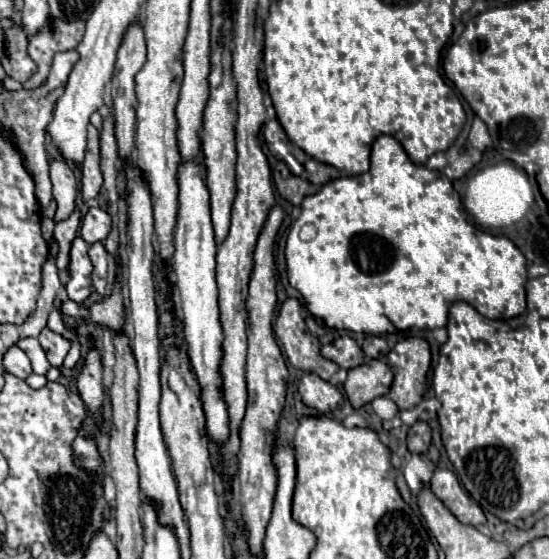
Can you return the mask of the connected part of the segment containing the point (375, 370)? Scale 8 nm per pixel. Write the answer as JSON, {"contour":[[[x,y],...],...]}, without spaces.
{"contour":[[[365,360],[361,366],[347,370],[345,392],[355,410],[377,396],[385,396],[393,382],[393,372],[383,360]]]}

